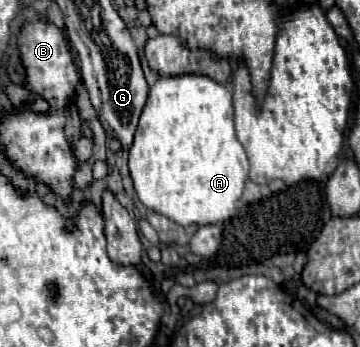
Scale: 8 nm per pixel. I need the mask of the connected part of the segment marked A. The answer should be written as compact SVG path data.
M208 76L158 78L140 116L128 168L140 202L172 222L204 226L230 220L250 168L234 132L230 90Z

